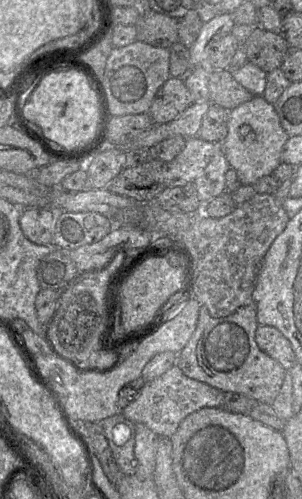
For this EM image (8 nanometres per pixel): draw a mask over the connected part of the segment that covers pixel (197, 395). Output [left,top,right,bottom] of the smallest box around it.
[121,364,225,438]

